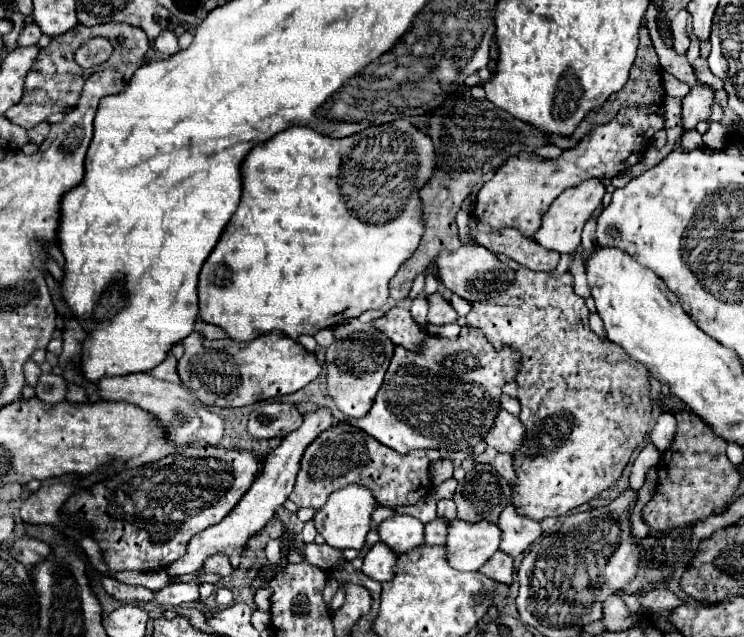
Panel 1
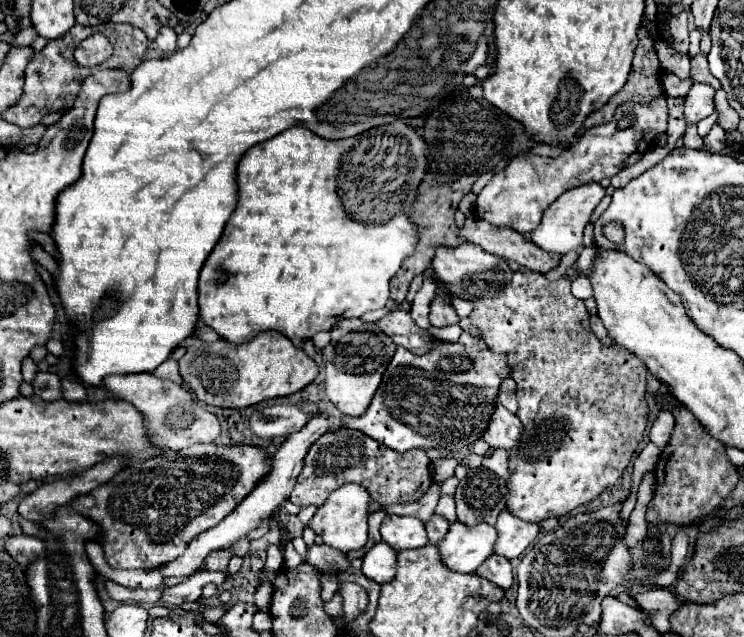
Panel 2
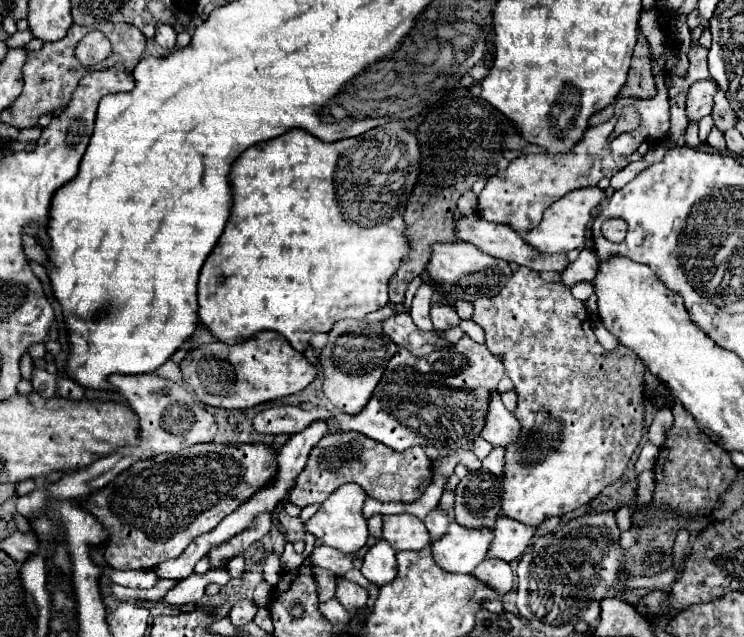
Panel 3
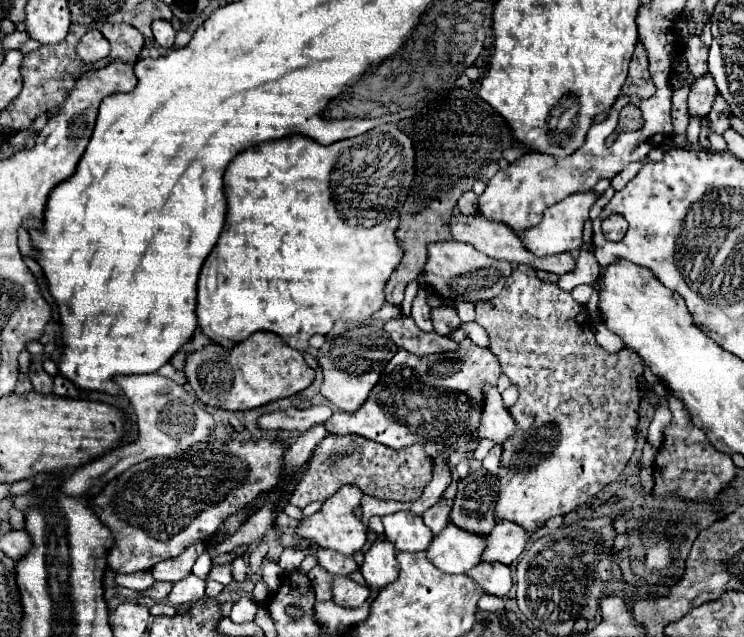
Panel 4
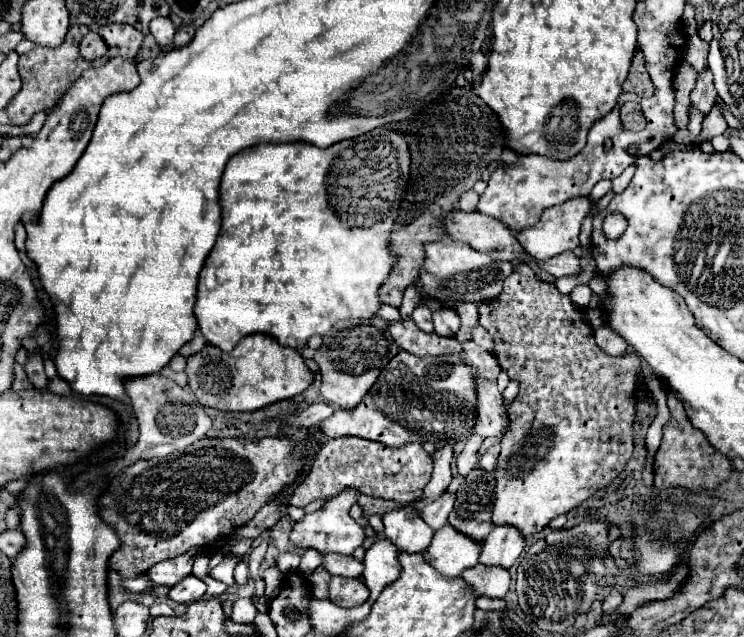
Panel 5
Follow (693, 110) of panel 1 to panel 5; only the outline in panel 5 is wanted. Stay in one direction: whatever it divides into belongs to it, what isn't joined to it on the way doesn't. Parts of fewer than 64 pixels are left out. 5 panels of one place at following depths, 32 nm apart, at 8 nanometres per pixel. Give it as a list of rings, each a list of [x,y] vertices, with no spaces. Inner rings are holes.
[[[706,70],[706,72],[698,74],[696,86],[690,92],[690,106],[700,110],[702,114],[708,114],[710,108],[714,106],[716,98],[718,98],[718,94],[716,94],[716,88],[714,88],[714,82],[712,82],[712,72]]]

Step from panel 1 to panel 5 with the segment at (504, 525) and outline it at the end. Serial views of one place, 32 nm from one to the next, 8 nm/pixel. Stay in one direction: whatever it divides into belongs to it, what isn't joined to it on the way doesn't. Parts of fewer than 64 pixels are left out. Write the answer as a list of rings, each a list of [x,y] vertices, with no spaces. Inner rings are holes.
[[[510,524],[494,526],[494,530],[484,540],[484,548],[480,554],[480,564],[504,566],[510,568],[526,546],[526,538],[520,536],[520,530]]]

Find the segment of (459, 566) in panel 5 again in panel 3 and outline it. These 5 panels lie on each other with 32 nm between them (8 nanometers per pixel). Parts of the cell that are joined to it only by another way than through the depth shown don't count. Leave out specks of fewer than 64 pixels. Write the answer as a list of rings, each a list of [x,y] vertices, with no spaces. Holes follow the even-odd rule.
[[[450,522],[446,534],[432,544],[438,566],[448,572],[470,574],[486,556],[492,544],[492,528],[462,528]]]

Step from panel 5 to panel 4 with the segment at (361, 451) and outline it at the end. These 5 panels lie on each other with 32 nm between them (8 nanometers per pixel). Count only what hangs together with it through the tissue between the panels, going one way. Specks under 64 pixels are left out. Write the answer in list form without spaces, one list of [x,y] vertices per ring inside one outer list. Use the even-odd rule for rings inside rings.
[[[356,434],[344,436],[326,436],[312,452],[292,496],[290,504],[304,508],[312,502],[324,502],[330,498],[342,484],[356,484],[364,494],[380,500],[412,502],[418,500],[432,480],[432,458],[426,456],[424,446],[412,444],[404,450],[392,450],[384,444],[368,440]]]

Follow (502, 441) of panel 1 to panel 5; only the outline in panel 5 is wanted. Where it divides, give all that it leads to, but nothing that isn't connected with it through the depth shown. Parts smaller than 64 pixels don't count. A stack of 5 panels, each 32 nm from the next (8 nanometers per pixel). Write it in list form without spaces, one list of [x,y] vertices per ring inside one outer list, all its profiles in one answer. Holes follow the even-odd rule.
[[[478,380],[476,412],[478,412],[476,434],[480,434],[482,438],[502,438],[504,434],[510,432],[510,420],[496,384],[488,380]]]

